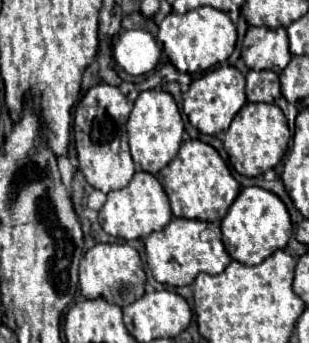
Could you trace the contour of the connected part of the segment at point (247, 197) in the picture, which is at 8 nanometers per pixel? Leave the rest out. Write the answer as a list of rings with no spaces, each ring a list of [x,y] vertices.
[[[245,187],[231,205],[231,209],[227,211],[227,215],[223,217],[221,231],[223,231],[223,245],[235,261],[243,265],[259,265],[273,251],[285,249],[293,233],[293,225],[285,203],[275,193],[261,187]]]

